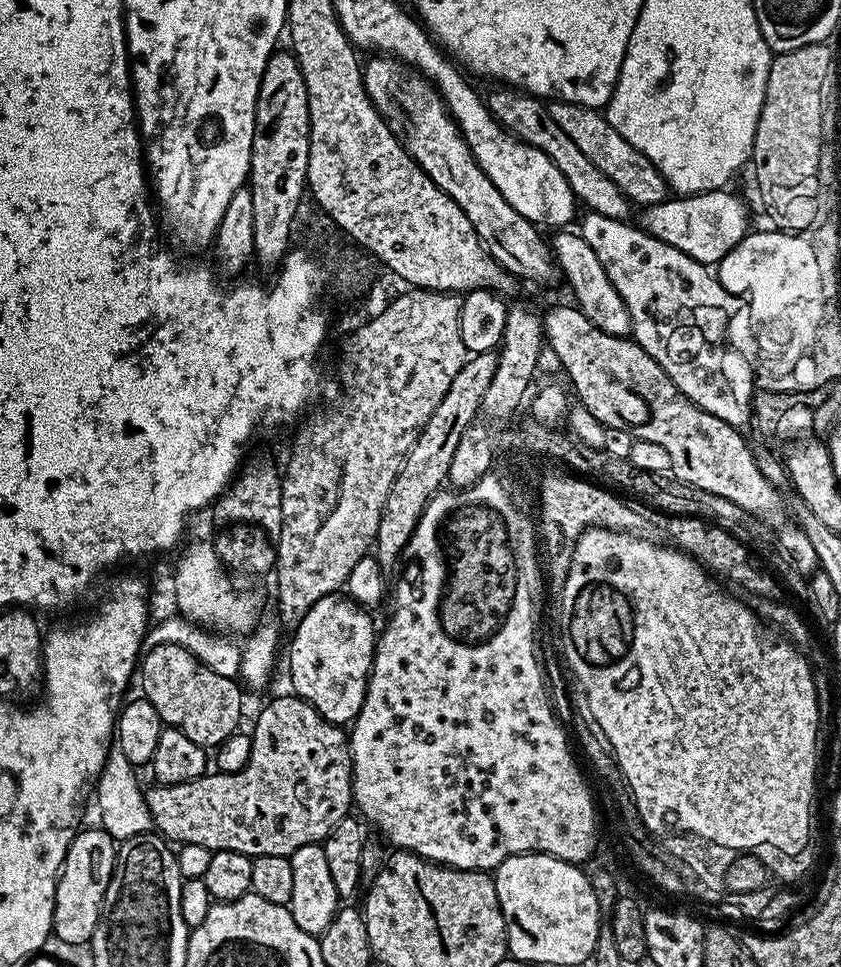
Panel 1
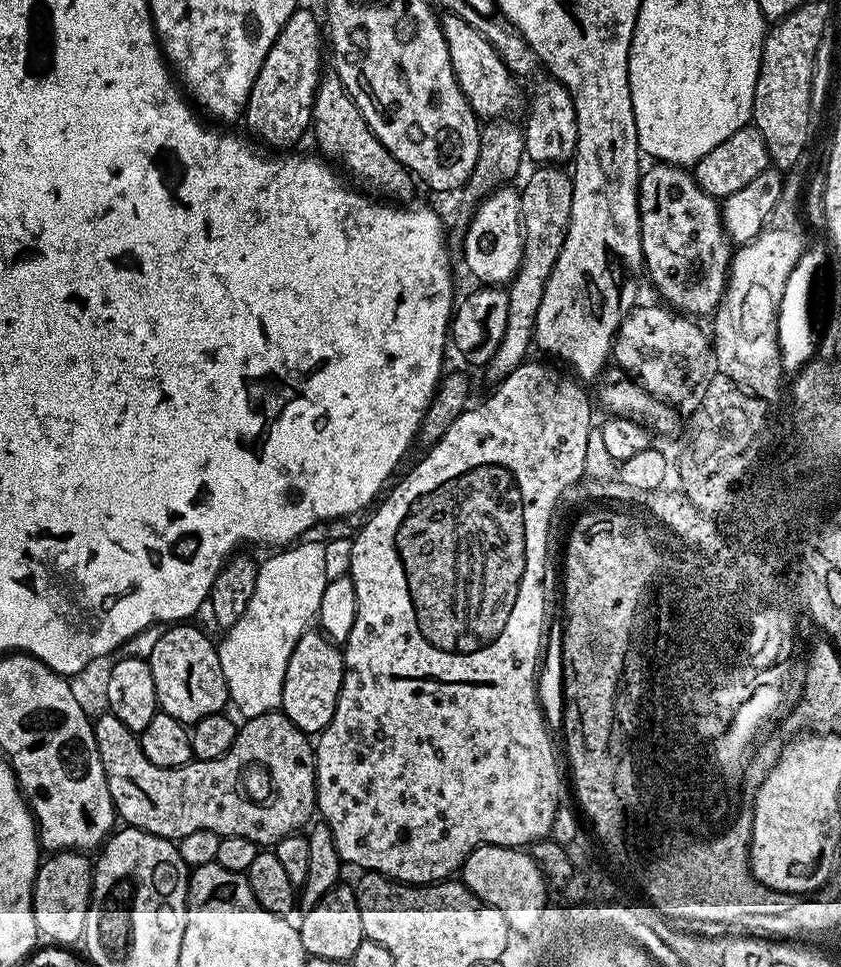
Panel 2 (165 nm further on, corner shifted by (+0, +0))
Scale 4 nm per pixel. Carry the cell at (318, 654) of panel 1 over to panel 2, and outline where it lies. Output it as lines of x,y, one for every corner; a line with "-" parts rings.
309,630
298,638
294,654
286,666
286,682
282,686
280,708
298,730
306,734
318,734
334,718
334,706
342,690
344,677
344,653
323,632

